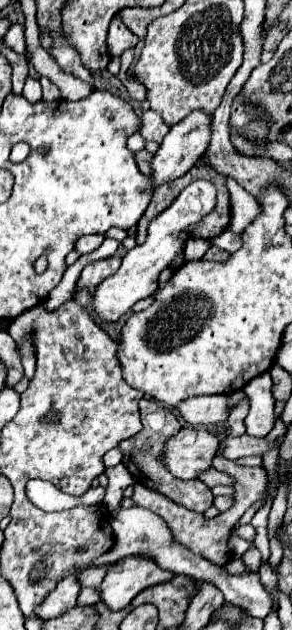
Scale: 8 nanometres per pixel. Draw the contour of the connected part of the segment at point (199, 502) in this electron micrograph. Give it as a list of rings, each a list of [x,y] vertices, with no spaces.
[[[141,400],[141,420],[143,420],[143,430],[139,434],[135,434],[135,438],[129,438],[127,442],[121,442],[119,448],[123,450],[125,454],[125,460],[123,464],[129,468],[131,476],[135,478],[135,482],[151,488],[151,490],[157,490],[159,494],[171,498],[175,504],[181,504],[189,510],[195,510],[195,512],[205,512],[211,504],[213,504],[213,494],[207,486],[203,486],[203,482],[199,482],[197,478],[195,480],[179,480],[175,478],[161,462],[159,462],[159,454],[163,452],[163,446],[167,442],[167,438],[171,434],[175,434],[181,424],[177,422],[177,416],[169,410],[165,410],[161,404],[157,404],[155,400]]]

